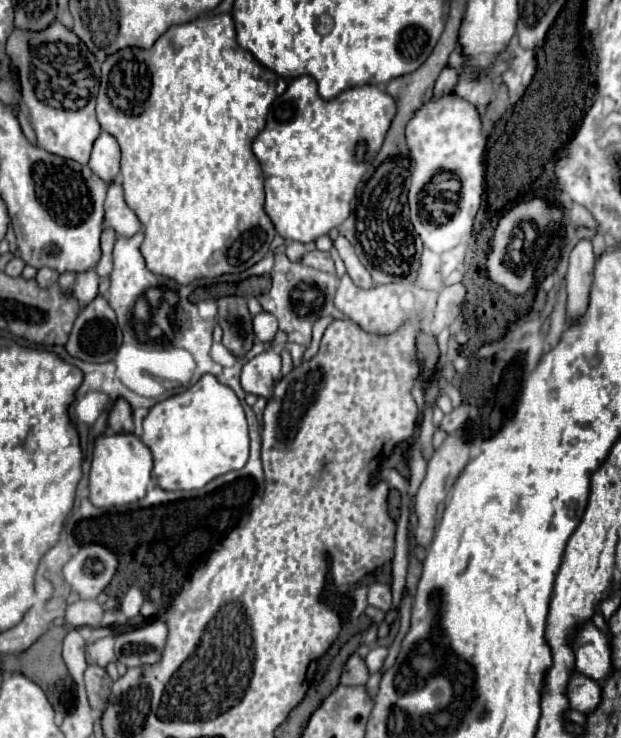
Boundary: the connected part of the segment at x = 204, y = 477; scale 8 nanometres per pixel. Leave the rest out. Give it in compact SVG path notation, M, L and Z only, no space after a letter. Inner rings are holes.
M204 374L186 392L166 398L164 402L158 402L154 408L150 408L148 416L144 418L142 442L152 452L152 460L154 460L152 476L162 490L196 490L226 472L240 470L248 460L250 438L248 438L246 414L234 390L220 384L212 374Z

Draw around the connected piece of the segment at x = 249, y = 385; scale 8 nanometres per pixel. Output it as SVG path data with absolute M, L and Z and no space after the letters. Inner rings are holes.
M268 348L266 352L254 356L248 360L242 368L242 388L250 394L270 398L274 384L280 380L280 368L282 368L282 358L280 352L274 348Z

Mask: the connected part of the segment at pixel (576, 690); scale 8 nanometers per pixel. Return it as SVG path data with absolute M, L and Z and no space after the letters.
M574 674L568 686L568 698L572 710L590 714L590 710L596 710L598 702L602 702L602 686L584 674Z

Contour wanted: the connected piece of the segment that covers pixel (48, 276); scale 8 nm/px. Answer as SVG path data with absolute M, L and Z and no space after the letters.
M42 268L42 270L38 270L38 274L36 274L36 282L42 286L42 288L48 288L50 284L54 284L58 280L58 272L56 270L46 270L46 268Z

